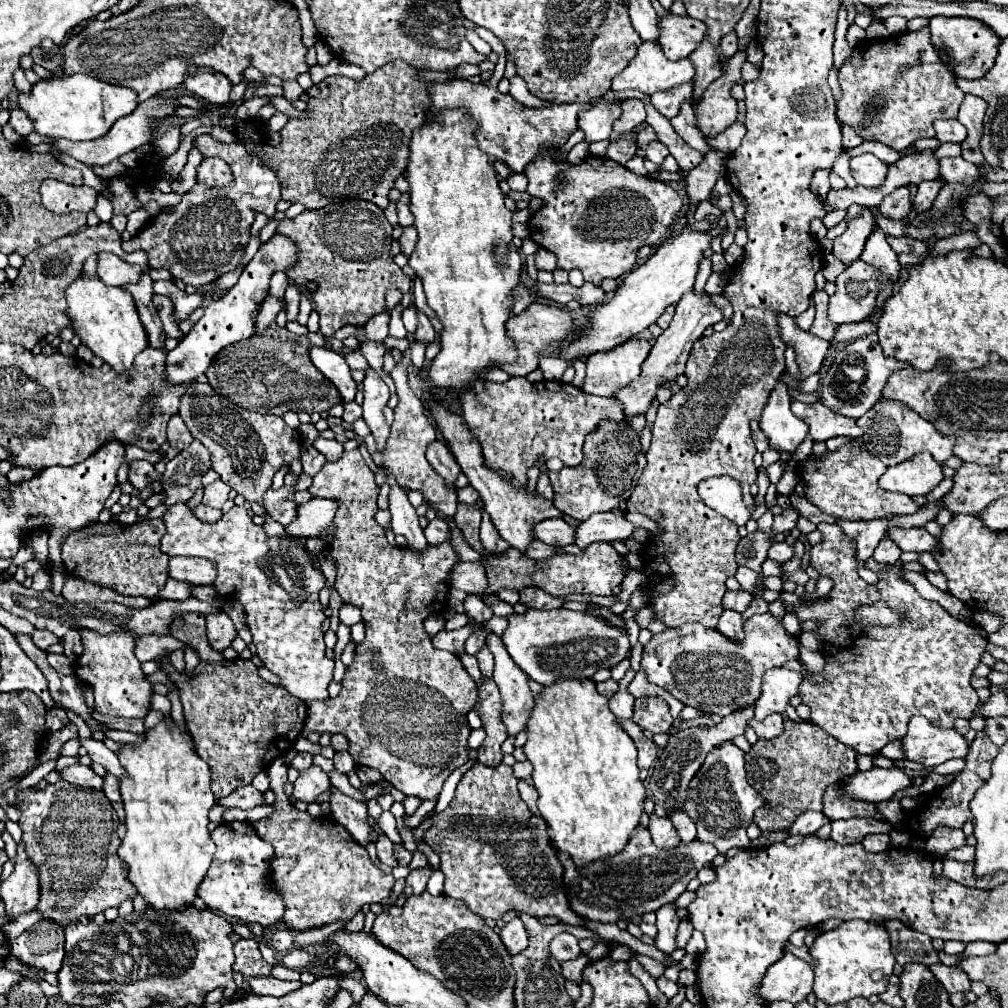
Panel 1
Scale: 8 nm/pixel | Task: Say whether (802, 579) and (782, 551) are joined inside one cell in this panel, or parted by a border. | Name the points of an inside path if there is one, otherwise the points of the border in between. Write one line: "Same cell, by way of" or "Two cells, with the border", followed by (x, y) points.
Two cells, with the border (781, 564), (783, 562), (789, 561), (794, 556), (795, 550), (793, 547)

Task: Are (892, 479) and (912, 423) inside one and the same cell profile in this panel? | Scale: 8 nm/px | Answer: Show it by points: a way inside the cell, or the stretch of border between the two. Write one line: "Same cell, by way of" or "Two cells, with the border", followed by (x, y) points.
Two cells, with the border (887, 467), (903, 463), (923, 452), (930, 453), (934, 461), (939, 466), (942, 466)

